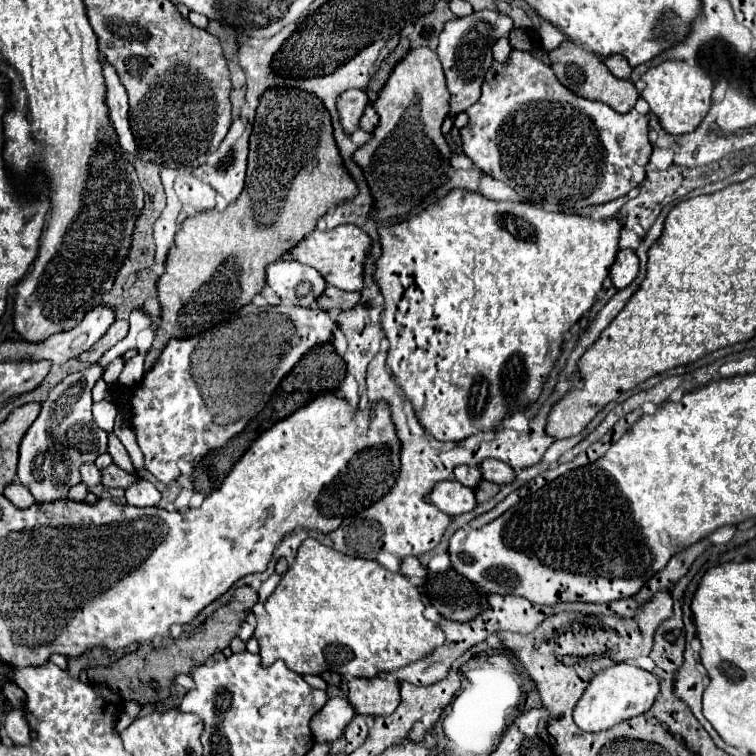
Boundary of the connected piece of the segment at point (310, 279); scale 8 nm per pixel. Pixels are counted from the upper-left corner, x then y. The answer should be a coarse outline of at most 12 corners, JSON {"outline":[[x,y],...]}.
{"outline":[[296,260],[266,268],[266,284],[298,306],[326,288],[320,272]]}

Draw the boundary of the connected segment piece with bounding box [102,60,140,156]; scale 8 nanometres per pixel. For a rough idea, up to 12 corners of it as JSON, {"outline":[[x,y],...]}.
{"outline":[[102,60],[108,86],[106,104],[120,146],[140,150],[128,124],[128,96],[116,70]]}

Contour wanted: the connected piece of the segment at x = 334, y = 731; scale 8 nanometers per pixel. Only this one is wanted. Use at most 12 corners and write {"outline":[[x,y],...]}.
{"outline":[[330,698],[314,716],[316,742],[334,742],[356,712],[346,698]]}

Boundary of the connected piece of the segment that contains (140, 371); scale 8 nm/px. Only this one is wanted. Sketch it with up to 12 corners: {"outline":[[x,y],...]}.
{"outline":[[144,356],[124,364],[118,384],[136,386],[144,376]]}

